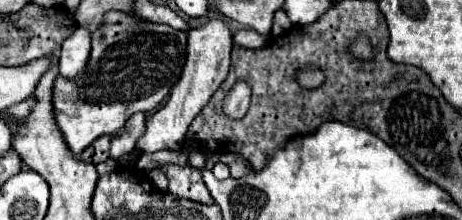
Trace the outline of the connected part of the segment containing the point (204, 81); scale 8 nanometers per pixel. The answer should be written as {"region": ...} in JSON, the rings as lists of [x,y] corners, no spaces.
{"region":[[[211,20],[201,28],[189,30],[187,62],[183,66],[179,82],[173,86],[167,104],[147,120],[147,130],[139,138],[137,150],[157,152],[157,150],[179,150],[183,146],[187,128],[227,78],[231,46],[233,46],[233,38],[223,20]]]}

